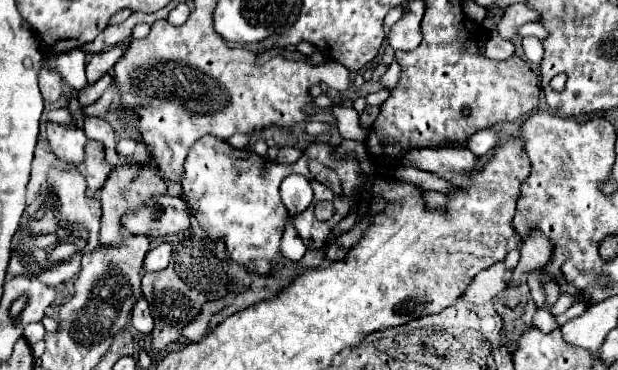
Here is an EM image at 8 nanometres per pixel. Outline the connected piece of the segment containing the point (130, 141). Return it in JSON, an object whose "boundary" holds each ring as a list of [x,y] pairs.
{"boundary":[[[125,138],[125,140],[119,140],[119,142],[117,142],[117,152],[119,152],[121,156],[131,156],[131,154],[135,154],[137,144],[139,144],[137,138]]]}

